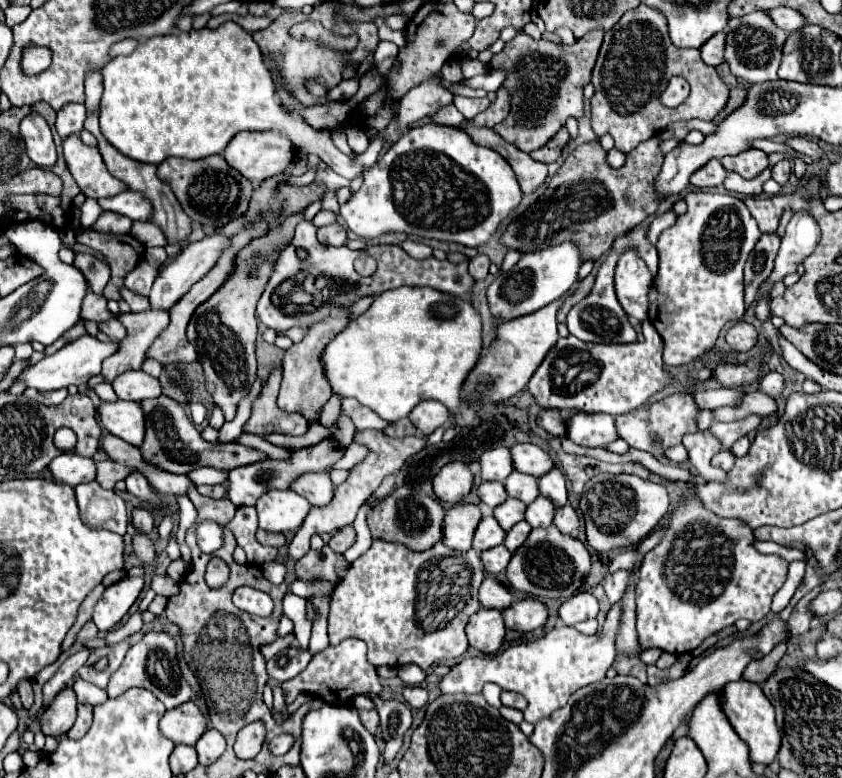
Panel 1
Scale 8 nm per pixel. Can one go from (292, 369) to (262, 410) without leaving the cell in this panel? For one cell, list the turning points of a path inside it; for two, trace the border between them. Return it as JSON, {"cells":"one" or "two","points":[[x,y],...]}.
{"cells":"two","points":[[281,367],[282,381],[278,399],[276,400],[279,409],[290,414],[304,415],[309,422]]}

